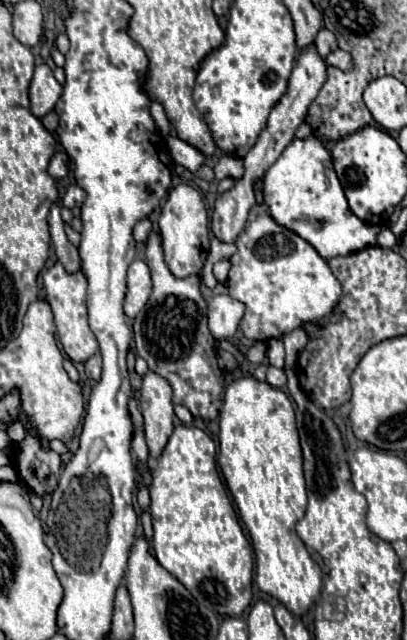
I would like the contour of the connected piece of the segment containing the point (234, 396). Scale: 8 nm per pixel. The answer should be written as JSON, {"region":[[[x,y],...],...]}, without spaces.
{"region":[[[245,375],[233,381],[225,389],[225,403],[219,413],[219,454],[217,463],[223,471],[227,487],[233,496],[233,501],[247,525],[247,531],[255,551],[257,563],[257,587],[271,595],[273,599],[281,601],[295,617],[301,617],[311,609],[317,601],[323,585],[323,571],[311,559],[305,543],[299,539],[295,525],[305,517],[307,507],[307,491],[305,491],[305,477],[303,477],[303,455],[295,425],[295,409],[289,397],[267,383],[255,381],[251,375]]]}

